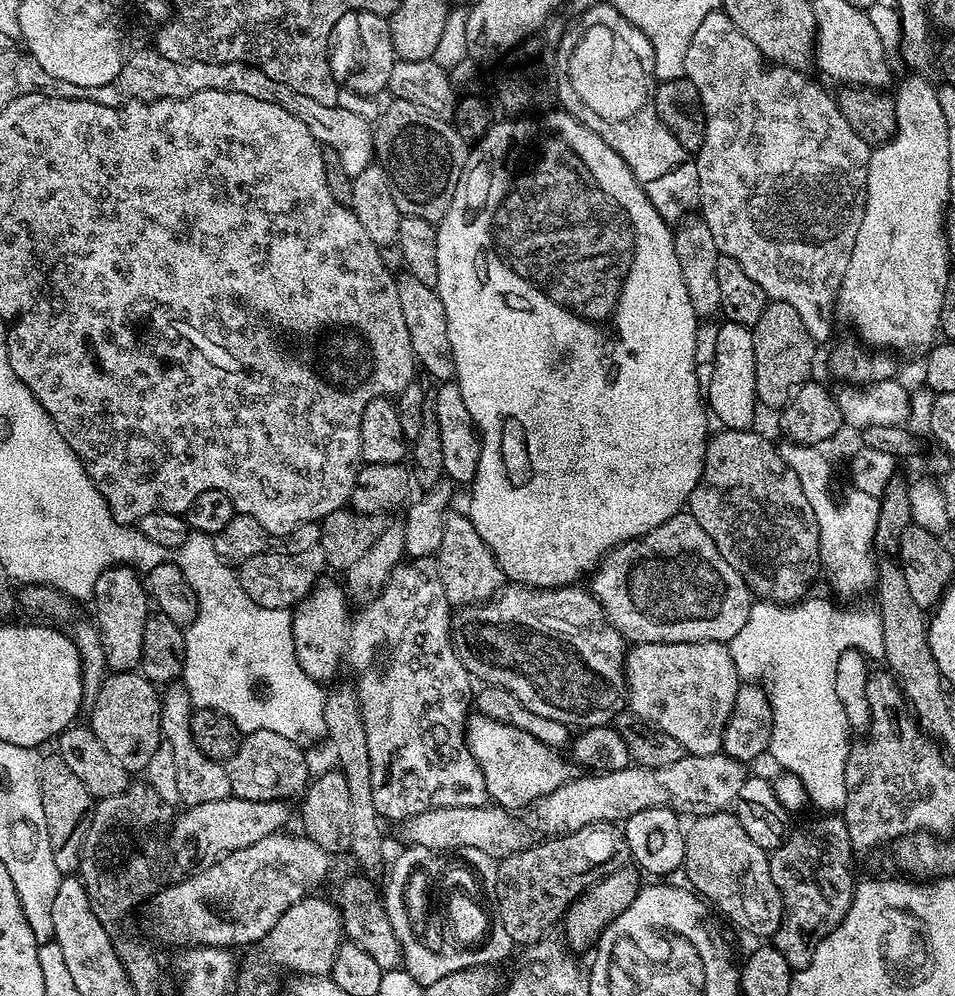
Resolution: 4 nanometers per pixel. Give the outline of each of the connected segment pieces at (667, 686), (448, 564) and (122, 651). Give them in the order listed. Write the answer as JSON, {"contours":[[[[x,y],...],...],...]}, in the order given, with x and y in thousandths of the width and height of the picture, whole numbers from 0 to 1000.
{"contours":[[[[736,643],[733,647],[672,647],[667,646],[666,651],[657,656],[655,659],[655,686],[658,688],[658,706],[661,718],[665,722],[673,723],[683,731],[688,731],[691,735],[702,737],[702,741],[714,745],[717,756],[723,759],[748,759],[755,754],[758,746],[758,730],[762,728],[762,722],[766,716],[766,710],[771,704],[771,698],[777,686],[775,679],[771,676],[771,670],[766,664],[766,652],[761,646],[752,644]]],[[[486,516],[466,517],[463,548],[457,553],[454,569],[463,580],[463,592],[467,592],[467,600],[474,608],[489,608],[513,602],[530,586],[530,579],[517,556],[509,544],[505,544],[505,536],[496,532],[493,522]]],[[[123,568],[112,570],[103,580],[96,593],[96,602],[101,606],[98,626],[105,632],[109,650],[109,666],[117,675],[136,675],[146,668],[149,661],[149,633],[153,633],[153,620],[157,617],[157,595],[152,583],[137,570]]]]}

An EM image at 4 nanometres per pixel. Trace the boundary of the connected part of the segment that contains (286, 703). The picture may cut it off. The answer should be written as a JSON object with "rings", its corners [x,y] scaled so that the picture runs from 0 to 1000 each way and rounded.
{"rings":[[[198,533],[197,538],[193,542],[193,547],[183,555],[182,564],[195,576],[195,584],[199,584],[199,588],[203,588],[203,596],[207,600],[207,612],[205,623],[199,629],[199,633],[193,637],[193,677],[191,680],[192,690],[197,692],[197,700],[201,702],[205,711],[219,711],[225,715],[231,715],[237,721],[241,721],[241,725],[245,725],[245,729],[252,737],[269,735],[270,733],[287,733],[287,737],[295,737],[295,741],[304,741],[311,745],[319,745],[318,743],[331,743],[334,739],[340,738],[339,730],[339,701],[340,692],[337,693],[336,684],[327,683],[325,677],[320,677],[320,673],[316,673],[316,669],[310,660],[308,653],[308,637],[306,636],[307,615],[301,610],[280,610],[279,608],[270,608],[270,604],[266,604],[266,600],[262,600],[262,596],[258,596],[258,592],[253,592],[251,580],[248,571],[244,567],[239,566],[228,556],[228,552],[224,552],[224,544],[221,538],[217,538],[215,534]]]}

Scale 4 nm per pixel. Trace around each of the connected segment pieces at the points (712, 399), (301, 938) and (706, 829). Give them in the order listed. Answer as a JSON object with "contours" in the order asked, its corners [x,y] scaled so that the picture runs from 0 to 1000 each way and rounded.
{"contours":[[[[755,324],[750,330],[750,353],[743,366],[746,379],[739,382],[739,406],[759,431],[786,431],[792,422],[792,360],[786,328]]],[[[324,899],[305,911],[287,928],[287,934],[279,938],[270,949],[281,968],[294,968],[305,978],[316,980],[341,980],[350,970],[350,962],[361,943],[360,922],[347,903],[334,904]]],[[[765,814],[731,819],[724,825],[726,827],[719,828],[716,837],[714,876],[720,879],[719,887],[755,921],[758,919],[792,940],[812,940],[819,926],[821,903],[817,901],[810,882],[806,882],[805,856],[777,833],[777,825],[773,825]]]]}

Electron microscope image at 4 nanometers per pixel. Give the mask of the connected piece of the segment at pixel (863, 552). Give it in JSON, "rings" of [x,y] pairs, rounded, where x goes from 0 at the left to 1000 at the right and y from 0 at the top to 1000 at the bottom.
{"rings":[[[821,444],[816,447],[817,459],[836,476],[836,484],[840,484],[840,493],[844,496],[844,504],[848,504],[848,512],[852,512],[852,520],[857,524],[857,544],[859,545],[859,565],[862,577],[871,581],[871,590],[880,598],[890,598],[901,594],[904,590],[912,591],[919,582],[919,559],[915,553],[917,549],[917,529],[921,504],[918,499],[903,496],[903,492],[892,490],[884,498],[881,506],[875,506],[871,494],[867,491],[867,466],[859,462],[860,451],[849,446],[831,446]]]}

